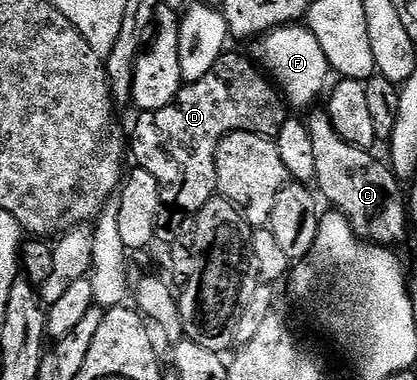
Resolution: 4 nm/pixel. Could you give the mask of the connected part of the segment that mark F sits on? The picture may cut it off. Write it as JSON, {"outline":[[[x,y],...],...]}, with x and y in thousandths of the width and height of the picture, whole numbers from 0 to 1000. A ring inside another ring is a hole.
{"outline":[[[691,66],[657,74],[619,105],[621,155],[628,184],[655,211],[681,263],[700,284],[743,284],[765,247],[777,247],[787,226],[789,179],[779,139],[770,139],[770,118],[760,118],[760,97],[727,66]],[[775,226],[777,239],[775,239]],[[775,239],[775,242],[772,242]],[[707,279],[707,282],[705,282]]]}

